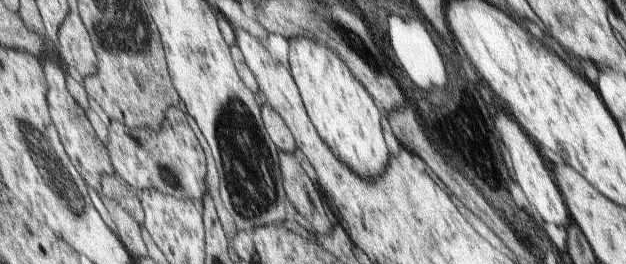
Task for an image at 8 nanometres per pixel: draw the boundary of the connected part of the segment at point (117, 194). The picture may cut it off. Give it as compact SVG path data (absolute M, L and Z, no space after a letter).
M104 175L102 179L102 190L106 197L118 203L128 210L128 213L140 223L145 225L146 213L144 213L144 205L134 188L127 183L122 177L117 175Z

